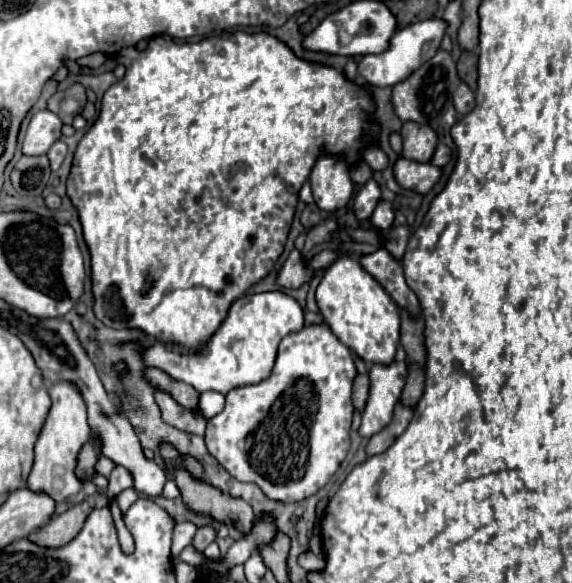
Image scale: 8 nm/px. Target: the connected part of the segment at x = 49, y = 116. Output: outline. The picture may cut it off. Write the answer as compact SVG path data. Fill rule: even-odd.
M49 109L37 111L31 117L25 141L23 141L23 153L25 155L45 155L49 147L61 137L61 119L51 113Z

